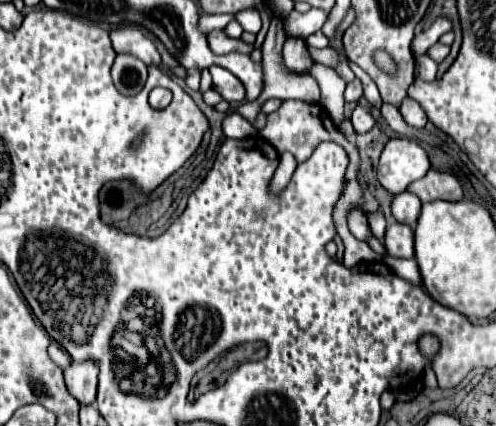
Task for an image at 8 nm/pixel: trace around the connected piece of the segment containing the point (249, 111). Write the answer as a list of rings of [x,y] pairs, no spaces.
[[[272,19],[270,21],[270,29],[268,29],[268,35],[264,39],[264,45],[262,45],[262,65],[264,65],[264,75],[266,75],[266,85],[264,85],[264,91],[262,95],[254,101],[258,105],[246,105],[246,103],[240,103],[240,115],[246,117],[250,123],[254,123],[256,115],[260,113],[260,105],[270,99],[270,97],[278,97],[278,99],[300,99],[300,101],[316,101],[320,97],[320,89],[318,89],[318,83],[312,79],[312,75],[294,75],[290,71],[286,71],[280,63],[280,51],[282,51],[282,45],[284,45],[284,29],[282,29],[282,19]]]

